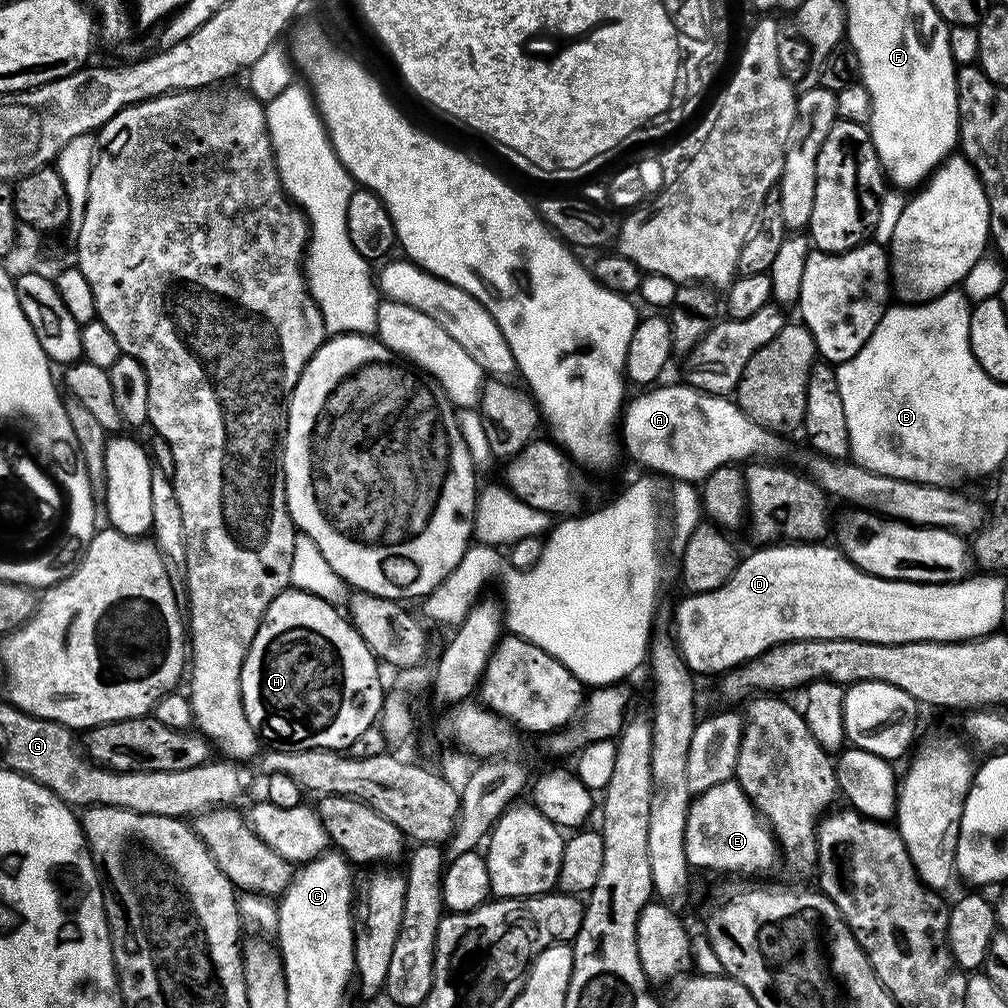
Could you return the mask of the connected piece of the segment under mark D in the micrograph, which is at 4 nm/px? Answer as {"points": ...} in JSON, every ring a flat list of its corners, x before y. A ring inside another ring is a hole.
{"points":[[780,542,775,546,760,546,748,557,741,559,732,576,722,586,709,588,685,595,685,600,676,608,676,636,674,643,683,657,688,671,717,672,723,674,729,672,737,664,744,664,747,660,768,652,776,644,784,644,788,640,857,640,858,642,878,642,879,644,909,644,910,642,922,642,923,640,942,640,945,642,959,642,962,640,976,640,980,637,995,633,1000,623,1004,620,1004,584,995,575,988,574,985,580,953,580,947,584,915,584,909,580,887,580,881,576,872,576,856,567,839,547,828,542]]}

